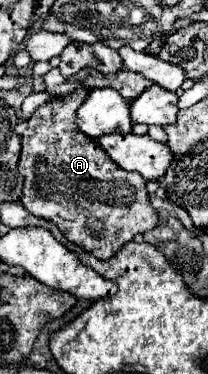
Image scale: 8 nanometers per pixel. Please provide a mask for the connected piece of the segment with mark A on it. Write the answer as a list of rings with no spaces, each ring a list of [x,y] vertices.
[[[77,88],[75,92],[71,92],[71,96],[55,96],[47,104],[39,106],[29,118],[27,130],[21,136],[23,150],[19,172],[25,176],[21,204],[27,212],[53,222],[67,236],[67,240],[79,244],[95,258],[109,260],[137,234],[153,230],[159,216],[149,202],[149,194],[145,188],[147,182],[143,180],[143,176],[115,166],[115,162],[111,162],[107,152],[103,152],[103,148],[99,148],[95,140],[79,132],[75,124],[75,112],[79,110],[79,104],[83,104],[83,98],[87,98],[87,92],[91,92],[91,88]]]

